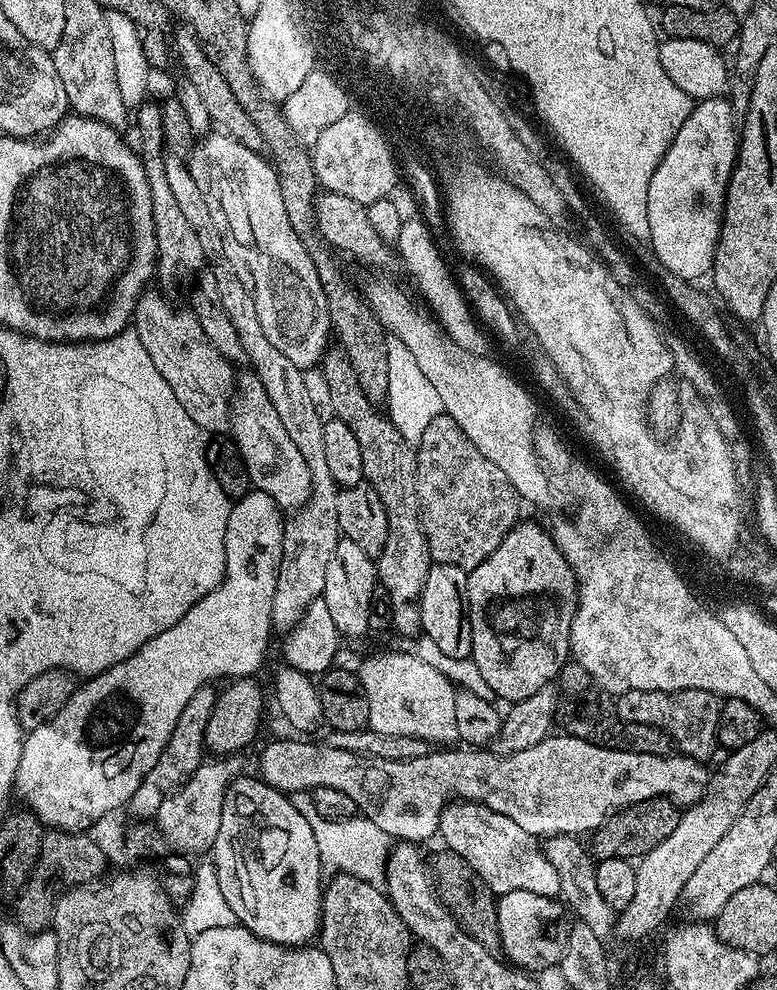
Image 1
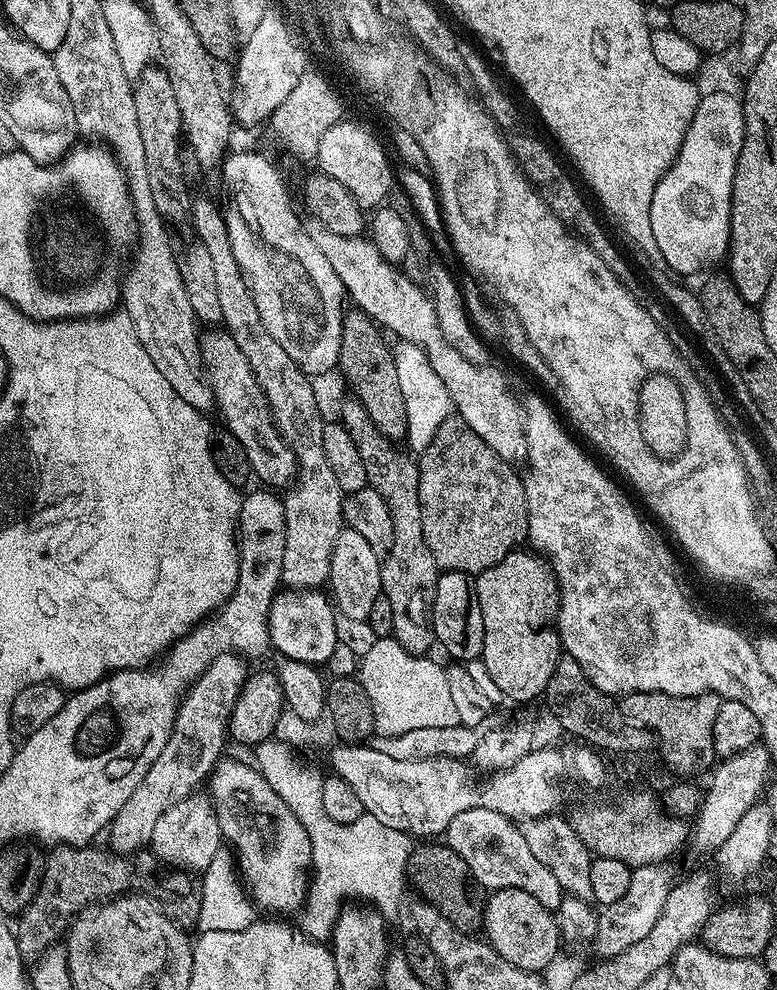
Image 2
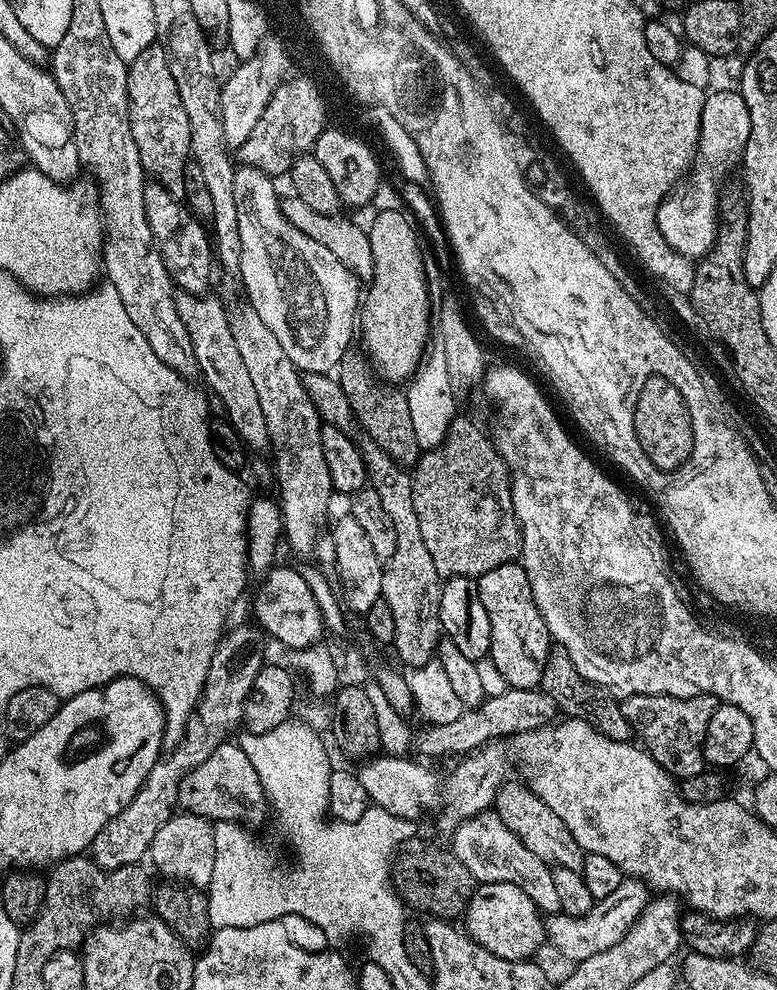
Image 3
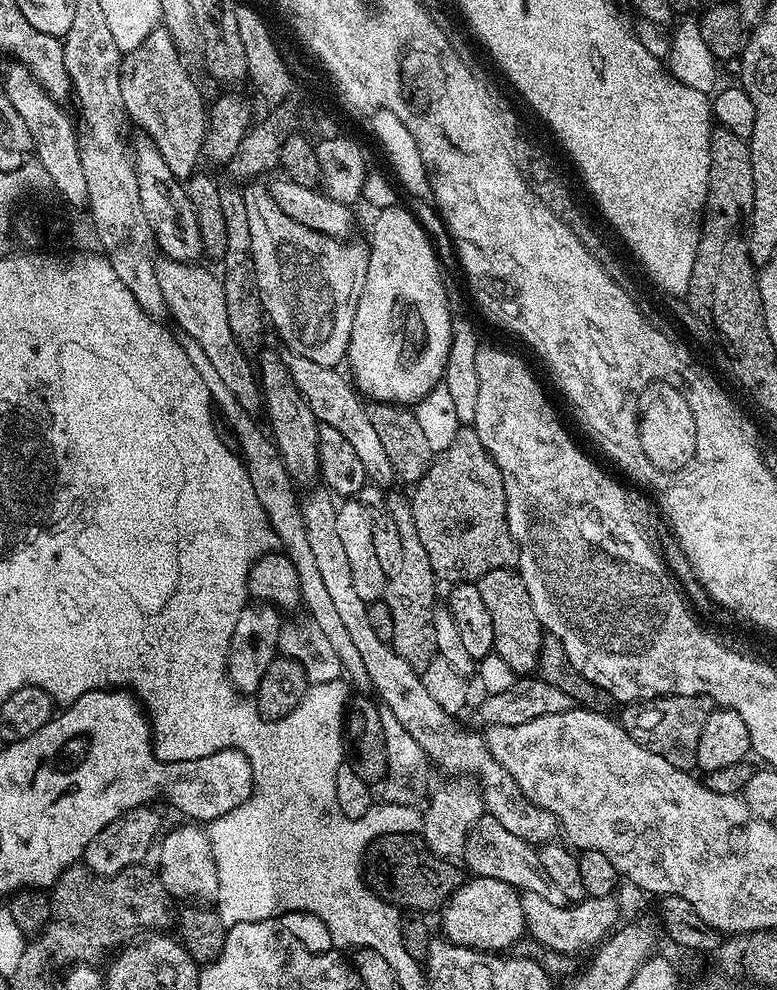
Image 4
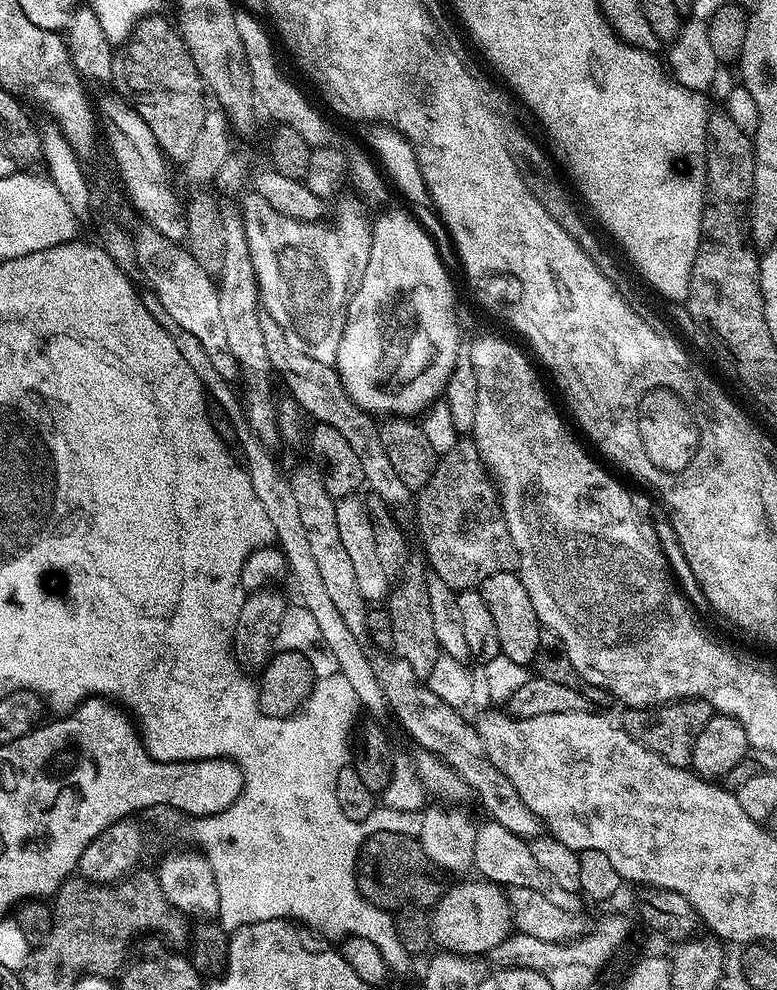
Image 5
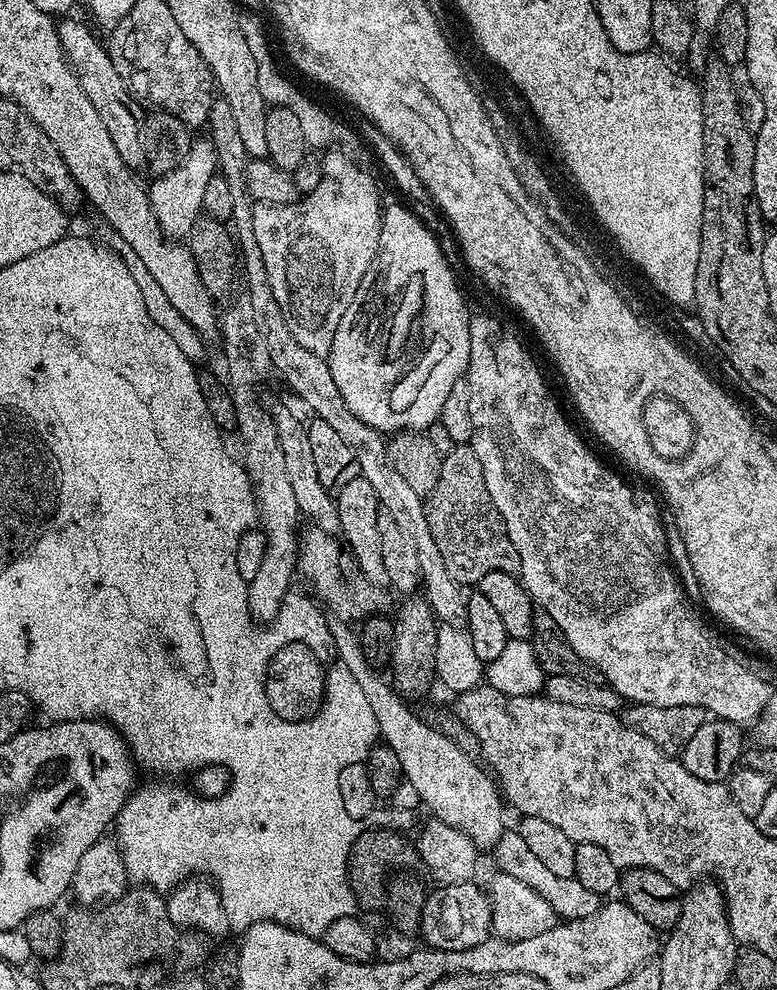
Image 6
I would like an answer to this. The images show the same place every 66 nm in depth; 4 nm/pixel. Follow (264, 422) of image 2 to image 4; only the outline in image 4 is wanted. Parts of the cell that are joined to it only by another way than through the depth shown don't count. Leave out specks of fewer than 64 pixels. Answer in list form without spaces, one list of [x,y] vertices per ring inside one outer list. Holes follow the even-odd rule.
[[[167,258],[161,259],[159,263],[156,264],[156,273],[158,274],[158,287],[162,290],[162,298],[166,302],[166,306],[168,307],[167,315],[169,317],[173,316],[174,319],[176,319],[176,324],[181,333],[184,333],[188,335],[190,338],[194,339],[195,342],[198,342],[198,345],[202,346],[203,353],[207,355],[208,358],[210,358],[211,365],[215,367],[215,371],[219,373],[219,377],[223,379],[223,384],[227,387],[227,389],[230,390],[231,394],[234,394],[234,398],[237,399],[237,402],[239,402],[242,407],[247,411],[248,413],[255,413],[255,408],[258,408],[258,378],[257,375],[254,373],[254,368],[252,365],[252,368],[250,365],[248,365],[248,360],[245,354],[245,351],[240,347],[240,344],[237,343],[236,339],[234,338],[232,331],[230,330],[230,324],[229,319],[226,318],[226,302],[224,298],[224,285],[222,283],[221,277],[219,275],[216,276],[212,272],[207,272],[204,268],[196,268],[200,266],[193,266],[191,263],[182,261],[182,260],[170,260]]]

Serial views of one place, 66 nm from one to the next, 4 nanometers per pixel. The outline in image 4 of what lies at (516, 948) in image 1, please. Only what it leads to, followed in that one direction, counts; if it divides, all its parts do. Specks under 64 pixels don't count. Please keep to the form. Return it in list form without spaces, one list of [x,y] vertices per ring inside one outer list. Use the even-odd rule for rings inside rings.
[[[472,876],[465,879],[439,913],[443,939],[458,946],[493,954],[503,953],[508,950],[504,948],[511,944],[519,945],[526,936],[520,898],[521,893],[517,889],[506,882],[498,882],[498,878]]]

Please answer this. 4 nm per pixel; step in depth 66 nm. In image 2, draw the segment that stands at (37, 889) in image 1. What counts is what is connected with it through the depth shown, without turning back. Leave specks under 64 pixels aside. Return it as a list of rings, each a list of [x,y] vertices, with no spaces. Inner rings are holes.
[[[61,844],[53,847],[47,853],[44,861],[44,873],[41,875],[41,882],[33,901],[26,906],[23,913],[18,916],[14,924],[16,933],[16,945],[20,956],[25,962],[34,962],[46,949],[51,948],[56,936],[69,927],[70,921],[77,914],[84,911],[93,902],[103,902],[118,896],[125,895],[132,884],[131,859],[120,854],[113,854],[111,851],[96,848],[97,846],[77,846],[74,844]]]

